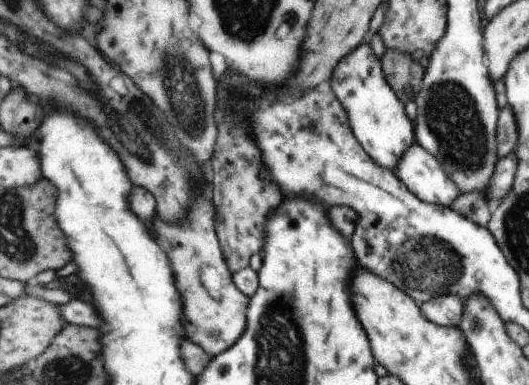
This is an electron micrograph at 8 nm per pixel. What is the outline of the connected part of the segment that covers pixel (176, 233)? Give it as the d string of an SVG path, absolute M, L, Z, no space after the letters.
M205 192L195 202L195 216L187 224L171 226L157 218L159 244L171 252L171 262L175 264L175 276L179 276L179 288L187 296L187 334L189 338L203 346L211 356L227 352L241 340L246 330L246 310L249 298L239 290L225 260L222 245L215 228L215 204Z

